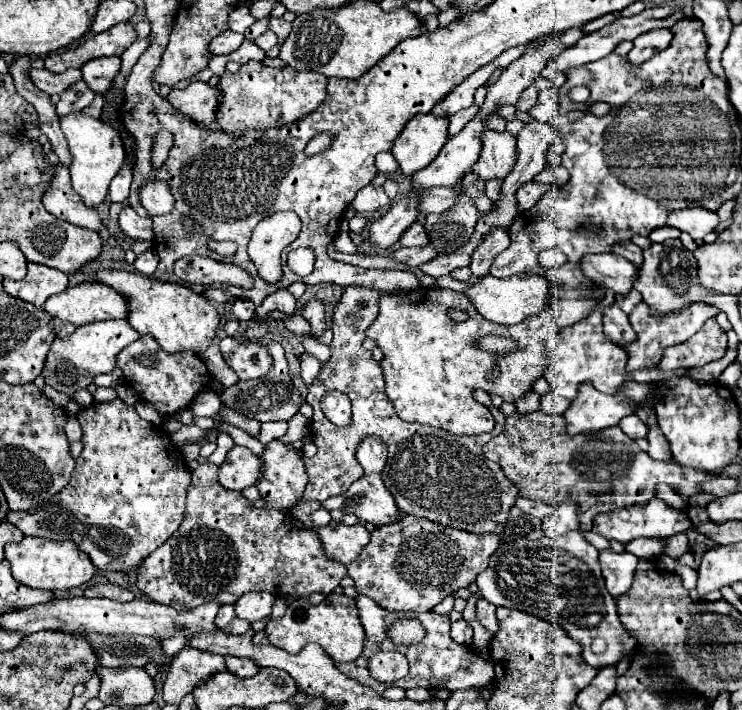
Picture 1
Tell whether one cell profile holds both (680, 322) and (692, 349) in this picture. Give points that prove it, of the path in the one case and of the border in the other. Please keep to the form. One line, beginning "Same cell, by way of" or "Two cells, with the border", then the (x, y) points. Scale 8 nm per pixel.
Two cells, with the border (658, 366), (659, 362), (663, 359), (665, 348), (686, 342), (703, 328), (707, 320), (716, 318)

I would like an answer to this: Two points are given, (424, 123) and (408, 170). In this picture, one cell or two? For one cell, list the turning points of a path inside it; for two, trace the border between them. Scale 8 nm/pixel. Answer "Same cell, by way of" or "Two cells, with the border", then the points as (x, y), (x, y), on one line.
Same cell, by way of (431, 135)

